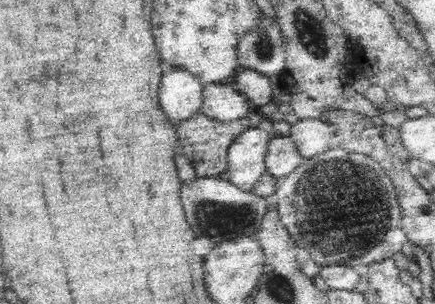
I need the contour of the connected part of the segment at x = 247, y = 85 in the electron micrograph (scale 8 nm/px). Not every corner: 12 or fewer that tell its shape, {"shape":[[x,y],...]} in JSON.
{"shape":[[240,67],[232,77],[252,105],[273,97],[270,77]]}

